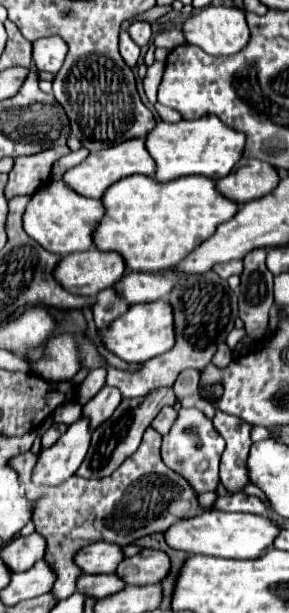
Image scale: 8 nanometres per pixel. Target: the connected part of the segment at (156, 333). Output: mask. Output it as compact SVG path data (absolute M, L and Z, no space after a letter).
M157 299L151 303L135 303L129 307L125 315L117 317L107 329L97 329L97 335L101 339L101 345L109 353L123 359L125 363L143 363L147 359L163 355L175 345L171 307L167 305L165 299Z

